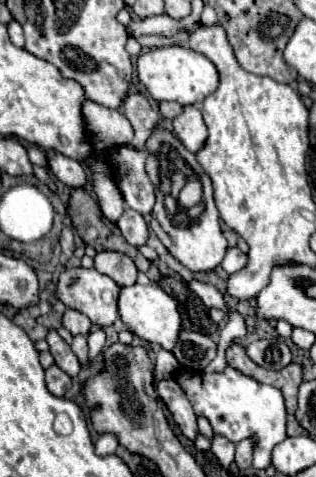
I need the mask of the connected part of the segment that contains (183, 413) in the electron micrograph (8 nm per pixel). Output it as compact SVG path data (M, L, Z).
M169 378L169 380L157 382L157 392L163 398L165 406L169 408L173 422L181 428L181 432L189 440L195 440L195 436L197 436L197 416L195 416L191 404L187 400L183 388L173 378Z

